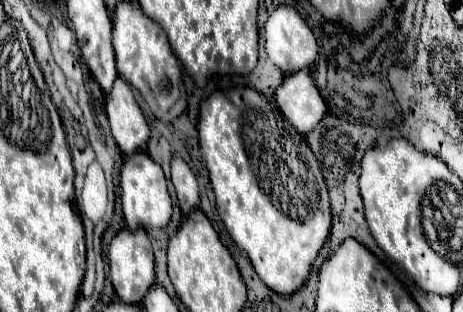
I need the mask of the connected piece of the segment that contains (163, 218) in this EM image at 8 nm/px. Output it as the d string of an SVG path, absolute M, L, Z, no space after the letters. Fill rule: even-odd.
M136 151L130 157L126 157L122 171L120 171L120 199L122 199L122 211L124 221L130 231L138 227L166 227L172 217L172 203L166 189L166 179L162 173L162 167L152 161L144 151Z

